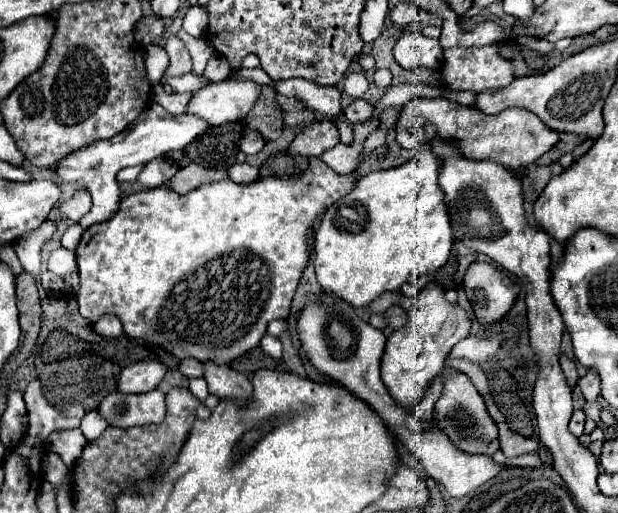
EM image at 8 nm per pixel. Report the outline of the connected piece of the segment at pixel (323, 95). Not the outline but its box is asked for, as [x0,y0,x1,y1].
[275,80,353,144]

